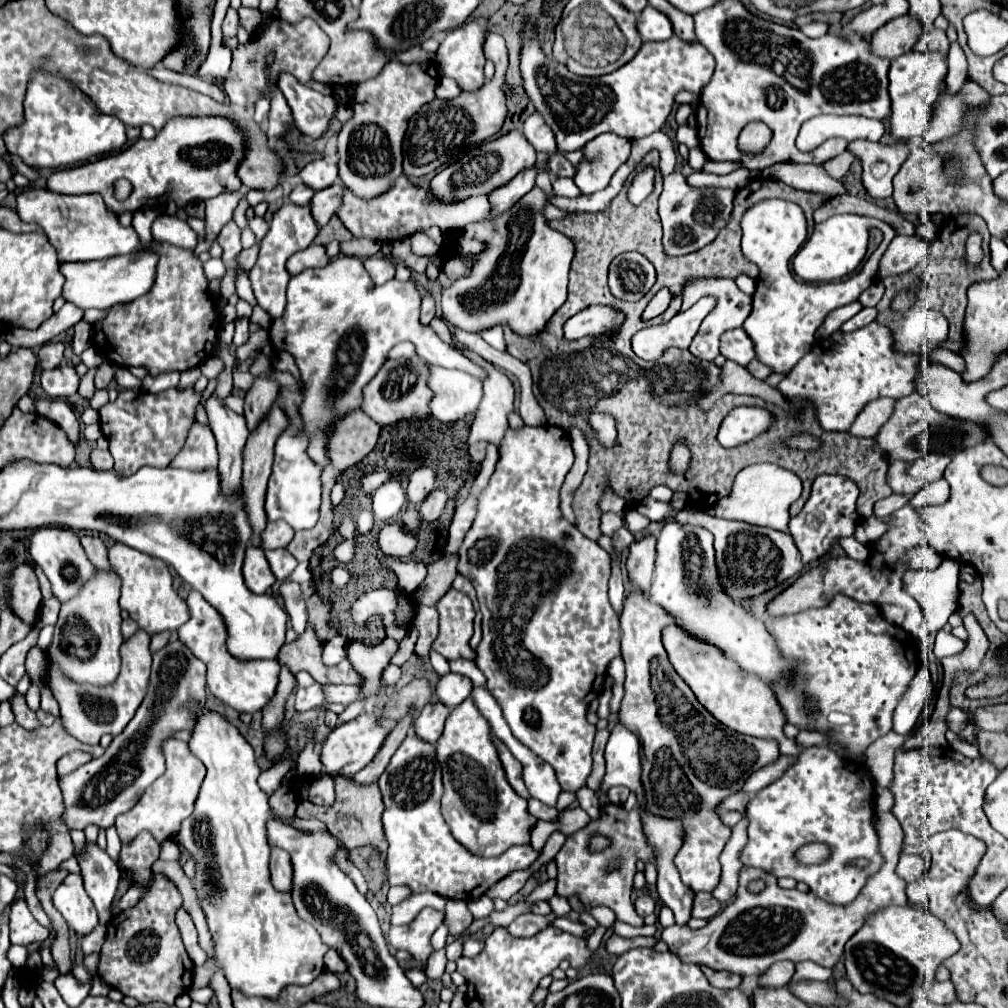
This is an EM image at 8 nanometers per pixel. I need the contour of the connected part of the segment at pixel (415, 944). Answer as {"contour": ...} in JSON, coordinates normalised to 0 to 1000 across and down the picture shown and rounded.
{"contour":[[[423,901],[413,909],[409,917],[387,920],[385,936],[392,942],[407,944],[407,948],[417,956],[423,956],[425,948],[429,946],[427,929],[438,917],[438,911],[440,905]]]}

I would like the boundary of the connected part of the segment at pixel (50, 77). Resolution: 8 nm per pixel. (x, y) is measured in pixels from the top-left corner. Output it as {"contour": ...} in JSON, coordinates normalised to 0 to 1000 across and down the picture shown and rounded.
{"contour":[[[32,71],[26,99],[24,121],[8,127],[4,141],[10,153],[18,153],[32,167],[67,167],[97,153],[117,151],[125,143],[125,125],[95,107],[95,103],[58,73]]]}

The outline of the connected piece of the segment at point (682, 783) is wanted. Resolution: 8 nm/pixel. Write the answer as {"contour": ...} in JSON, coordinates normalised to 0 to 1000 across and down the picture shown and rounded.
{"contour":[[[639,587],[621,589],[615,609],[621,677],[613,716],[635,734],[639,802],[649,810],[677,815],[679,835],[669,849],[677,875],[688,885],[706,885],[716,867],[712,851],[724,831],[724,819],[714,813],[710,802],[720,790],[732,786],[746,766],[766,758],[774,746],[768,734],[746,732],[720,722],[690,694],[663,657],[657,639],[657,625],[667,617],[669,611],[647,599]]]}

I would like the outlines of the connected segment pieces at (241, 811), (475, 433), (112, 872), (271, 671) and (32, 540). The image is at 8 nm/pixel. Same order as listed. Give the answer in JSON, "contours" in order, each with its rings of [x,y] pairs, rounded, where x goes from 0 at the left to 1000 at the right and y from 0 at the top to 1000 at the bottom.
{"contours":[[[[187,694],[181,698],[181,704],[198,704],[187,742],[204,760],[204,772],[192,796],[192,806],[181,815],[181,821],[175,827],[175,835],[179,841],[187,843],[194,855],[190,877],[212,933],[210,956],[214,962],[222,964],[228,980],[238,982],[242,988],[262,988],[274,992],[284,978],[304,978],[321,964],[319,950],[325,944],[325,938],[319,935],[317,927],[294,907],[290,889],[272,883],[268,875],[268,841],[264,837],[264,815],[274,810],[266,800],[266,790],[260,788],[256,780],[258,762],[252,754],[250,740],[238,730],[232,718],[228,718],[216,706],[206,704],[202,698]]],[[[458,347],[464,355],[470,355],[476,363],[482,363],[484,375],[480,379],[480,395],[476,399],[474,411],[470,415],[470,423],[464,433],[464,442],[474,437],[483,437],[496,440],[498,431],[502,429],[504,411],[510,407],[510,383],[502,371],[494,369],[486,359],[476,355],[466,347]]],[[[87,837],[87,843],[83,849],[77,849],[77,857],[81,861],[83,881],[85,887],[91,891],[99,917],[105,919],[109,913],[109,897],[115,887],[115,879],[119,873],[119,863],[115,855],[99,843],[95,837]]],[[[192,585],[187,589],[185,599],[188,605],[188,615],[179,621],[177,633],[190,645],[194,653],[198,653],[204,659],[206,663],[204,675],[206,675],[208,687],[236,706],[248,706],[248,708],[256,706],[272,690],[272,685],[276,681],[276,669],[278,669],[276,655],[236,655],[232,653],[224,643],[226,625],[224,625],[224,619],[218,607],[212,601],[208,601],[200,593],[200,589]]],[[[42,522],[36,526],[26,526],[26,534],[28,534],[30,552],[48,571],[52,585],[54,585],[54,591],[60,597],[65,597],[65,593],[71,593],[79,585],[81,577],[85,577],[93,569],[91,558],[85,554],[85,548],[81,546],[77,532],[69,524]]]]}

